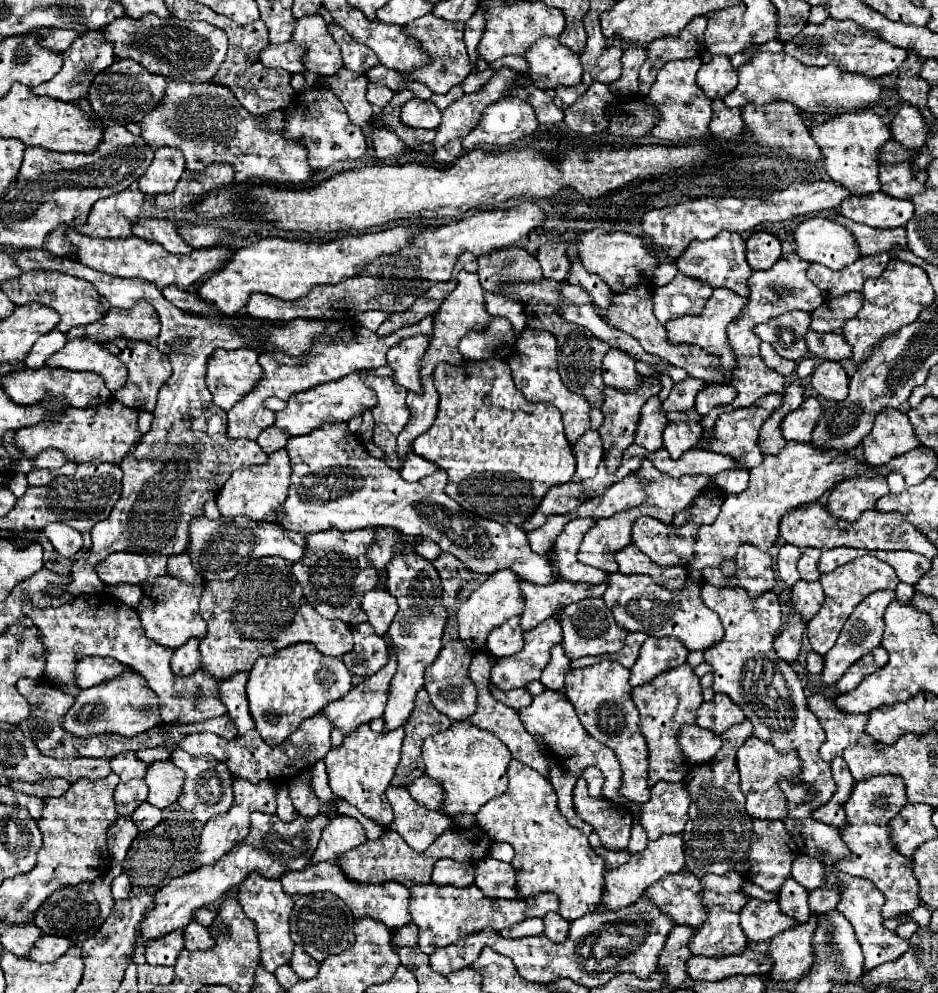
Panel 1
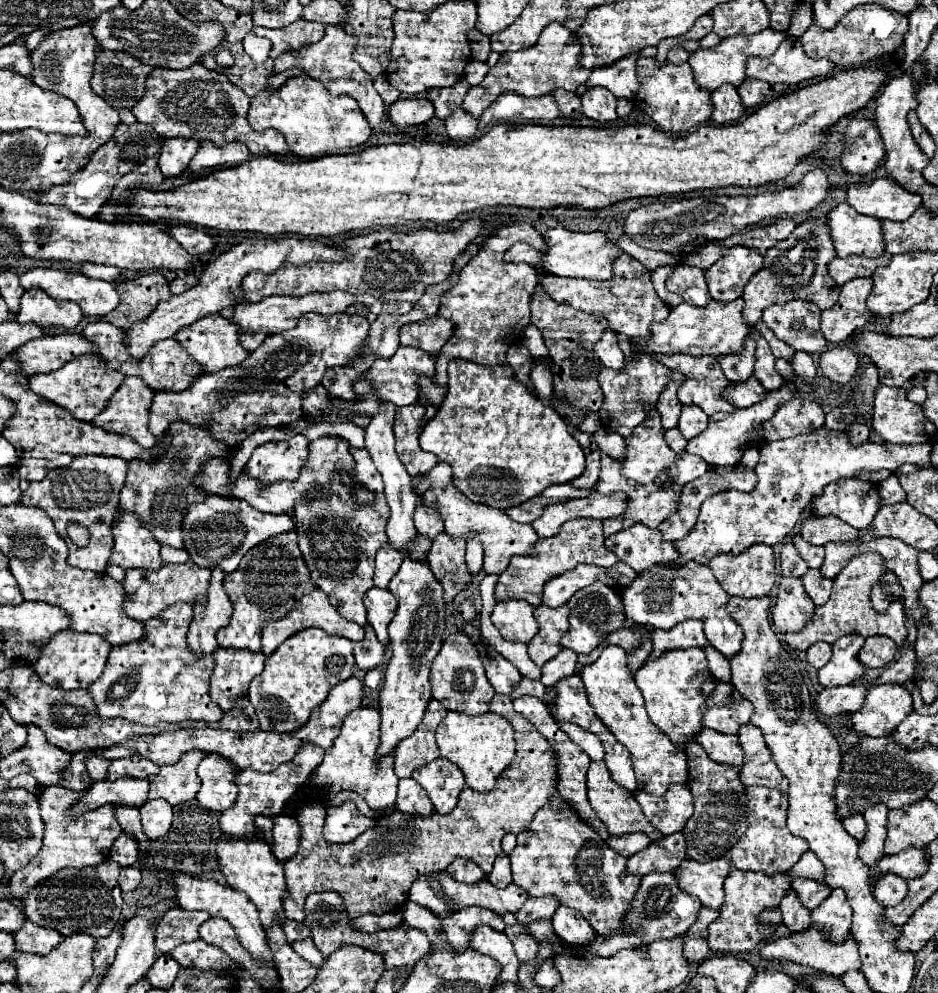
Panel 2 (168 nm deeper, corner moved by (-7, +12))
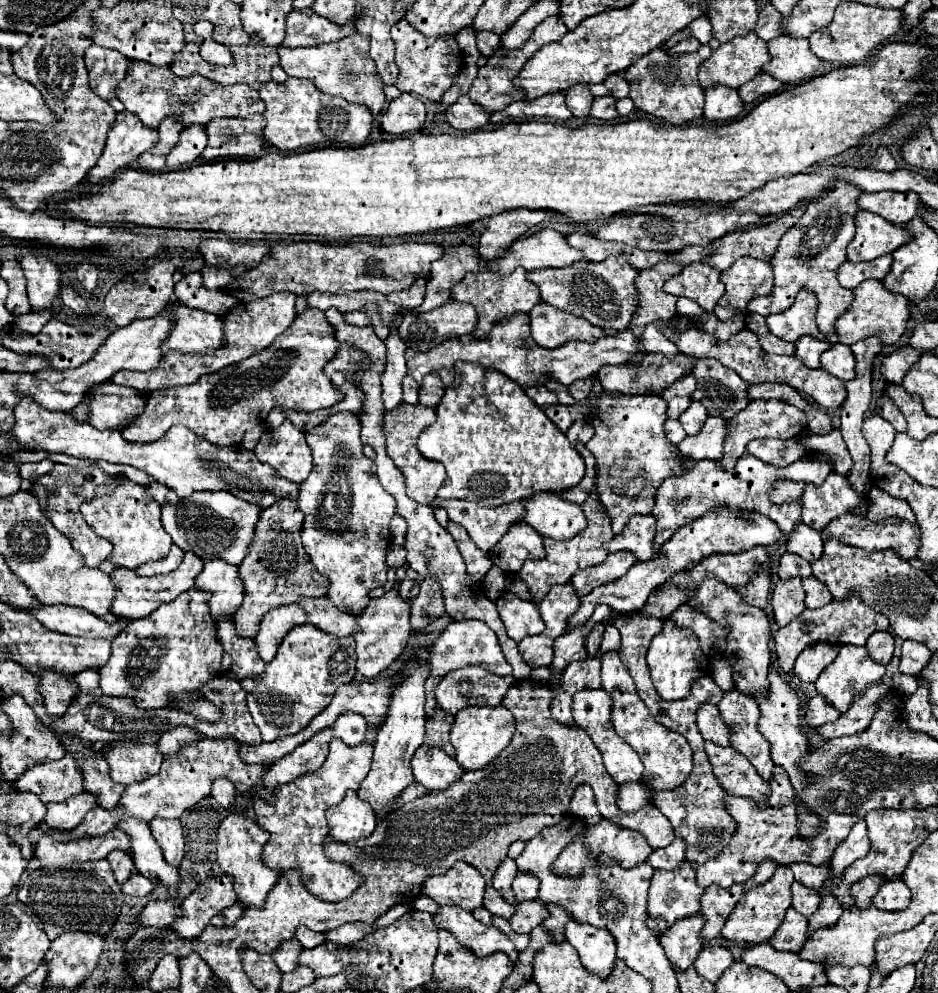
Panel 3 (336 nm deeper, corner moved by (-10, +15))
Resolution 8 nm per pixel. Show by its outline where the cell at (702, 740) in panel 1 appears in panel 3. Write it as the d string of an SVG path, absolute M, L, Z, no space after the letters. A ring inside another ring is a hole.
M710 741L706 743L706 755L718 783L728 795L748 797L760 809L766 805L770 785L756 773L756 769L752 769L752 763L744 755L740 755L732 747L712 745Z

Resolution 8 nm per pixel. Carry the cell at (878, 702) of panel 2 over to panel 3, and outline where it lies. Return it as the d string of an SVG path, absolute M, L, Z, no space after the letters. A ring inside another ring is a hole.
M874 683L872 687L866 689L866 693L852 701L850 709L846 713L842 713L838 717L838 721L834 723L826 723L824 727L818 729L818 735L824 737L824 739L834 739L834 737L844 737L844 735L854 735L854 733L860 733L864 731L870 721L872 721L872 715L876 713L876 701L880 701L880 697L886 693L884 685L882 683Z

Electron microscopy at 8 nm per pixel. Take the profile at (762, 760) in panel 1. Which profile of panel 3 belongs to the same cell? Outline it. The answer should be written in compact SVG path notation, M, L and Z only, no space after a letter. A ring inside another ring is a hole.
M732 689L724 693L718 709L732 731L730 747L742 753L756 767L756 771L770 781L774 763L770 759L770 745L758 731L760 713L756 701Z

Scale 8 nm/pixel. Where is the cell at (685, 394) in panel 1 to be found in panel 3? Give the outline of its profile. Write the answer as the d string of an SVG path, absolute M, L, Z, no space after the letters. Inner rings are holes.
M696 359L694 377L698 379L698 389L708 387L708 395L694 395L694 401L700 401L712 417L732 419L748 403L748 387L732 369L724 367L716 359Z

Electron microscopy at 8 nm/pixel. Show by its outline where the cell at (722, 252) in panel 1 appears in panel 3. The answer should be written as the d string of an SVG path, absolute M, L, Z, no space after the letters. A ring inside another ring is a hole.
M740 257L722 271L720 281L726 285L726 295L712 311L716 319L728 321L736 313L744 313L748 303L760 295L772 295L772 267L768 261L754 257Z

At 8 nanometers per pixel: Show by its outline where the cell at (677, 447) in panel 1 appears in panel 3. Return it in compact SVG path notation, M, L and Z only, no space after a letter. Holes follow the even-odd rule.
M692 401L692 405L684 411L684 415L678 421L682 423L688 435L696 435L702 429L706 417L708 417L708 411L704 409L704 405L700 405L700 401Z

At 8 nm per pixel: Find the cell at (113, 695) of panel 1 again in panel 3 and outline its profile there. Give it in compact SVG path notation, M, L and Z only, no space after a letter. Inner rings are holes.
M190 589L174 601L160 605L148 617L130 621L128 627L112 641L112 655L100 669L100 687L104 695L132 697L142 709L158 709L168 703L168 695L182 693L184 711L216 721L220 709L202 697L190 697L202 683L208 683L220 673L222 645L216 637L216 627L208 609L210 593Z

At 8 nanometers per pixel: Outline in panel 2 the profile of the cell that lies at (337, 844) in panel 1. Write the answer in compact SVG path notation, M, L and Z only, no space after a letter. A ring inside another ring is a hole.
M343 802L341 806L327 808L327 820L323 826L323 836L329 844L351 842L367 828L375 824L375 818L367 818L357 812L353 802Z

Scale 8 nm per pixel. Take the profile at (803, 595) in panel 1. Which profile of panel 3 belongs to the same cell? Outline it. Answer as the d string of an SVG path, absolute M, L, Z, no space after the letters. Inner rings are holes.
M808 577L802 581L802 587L806 591L806 607L808 609L816 609L816 607L824 607L832 601L832 593L828 591L828 587L824 587L816 577Z

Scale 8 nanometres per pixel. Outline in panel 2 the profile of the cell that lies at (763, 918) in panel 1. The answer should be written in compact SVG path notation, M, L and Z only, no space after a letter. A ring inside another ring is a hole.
M765 908L765 912L761 912L759 920L761 920L761 924L773 924L773 926L783 924L783 920L781 920L781 910L779 910L779 908Z

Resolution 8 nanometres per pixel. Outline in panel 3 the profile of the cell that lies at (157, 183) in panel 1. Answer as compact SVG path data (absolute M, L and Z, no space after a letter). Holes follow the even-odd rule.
M188 125L180 133L178 145L172 149L172 153L166 159L168 169L182 169L190 167L204 151L206 147L206 131L202 125Z

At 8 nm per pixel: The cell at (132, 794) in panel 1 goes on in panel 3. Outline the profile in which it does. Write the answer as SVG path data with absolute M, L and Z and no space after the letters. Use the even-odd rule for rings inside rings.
M80 793L76 797L68 797L68 801L56 803L56 805L46 805L46 815L42 825L50 827L50 829L58 829L58 831L70 831L76 825L80 825L80 821L84 819L84 815L96 807L96 797L90 793Z

